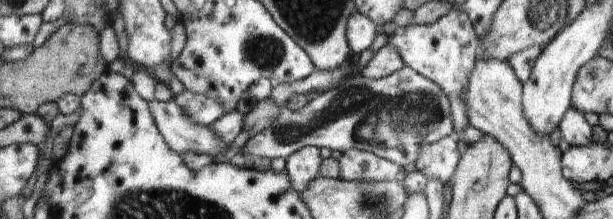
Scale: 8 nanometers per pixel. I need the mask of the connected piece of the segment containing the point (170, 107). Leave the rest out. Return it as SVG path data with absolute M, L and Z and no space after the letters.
M172 98L166 103L154 100L148 105L161 136L176 155L183 157L192 152L213 159L228 151L231 143L223 143L221 137L213 132L212 125L200 125L193 121L175 99Z

